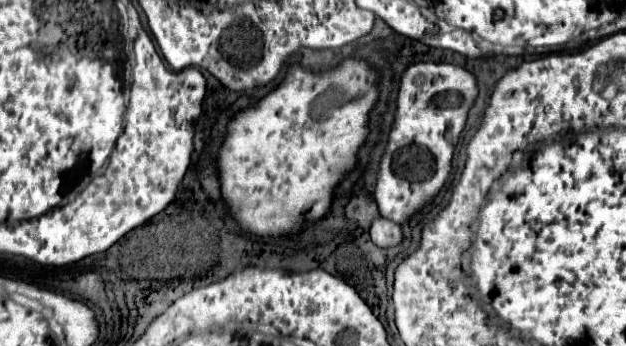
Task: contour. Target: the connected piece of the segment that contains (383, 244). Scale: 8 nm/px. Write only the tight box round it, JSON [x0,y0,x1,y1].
[371,219,403,249]

